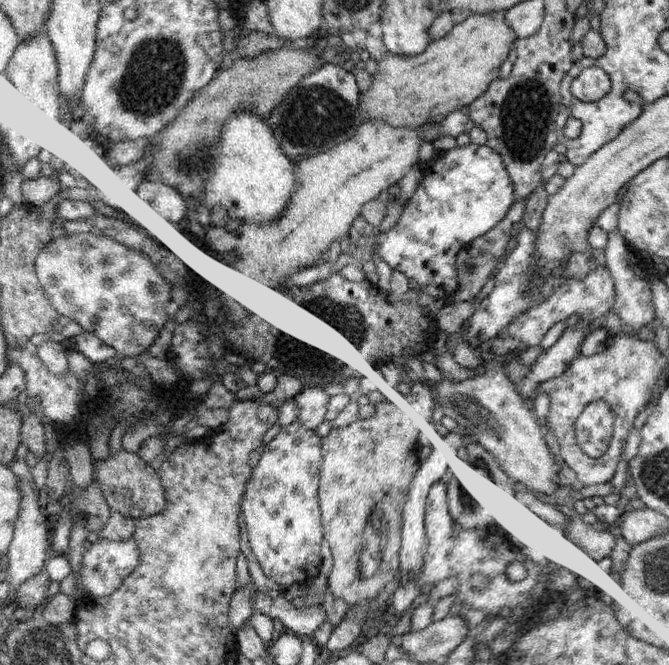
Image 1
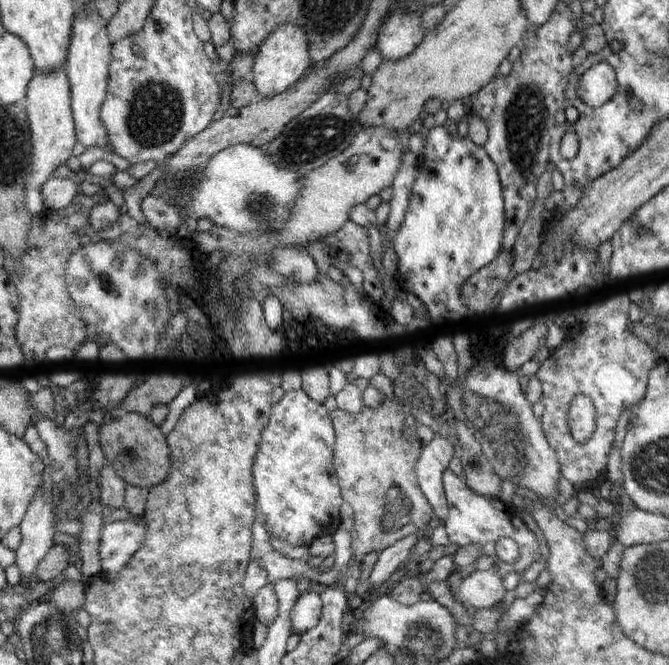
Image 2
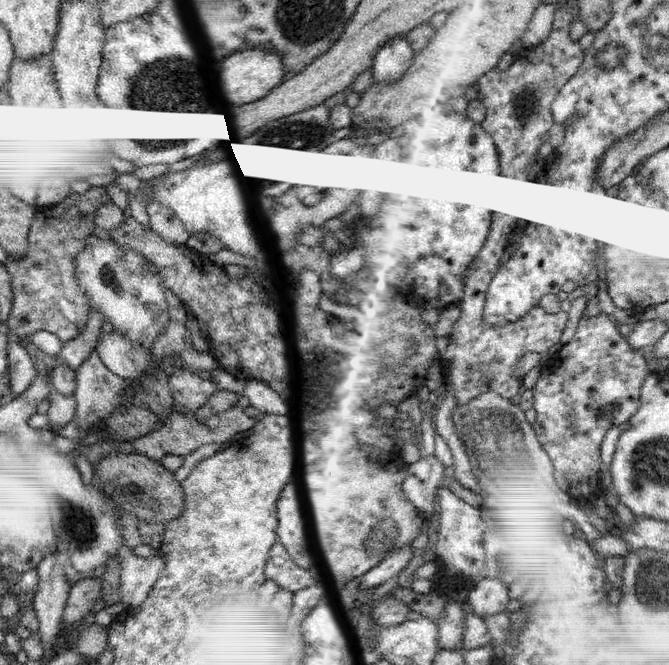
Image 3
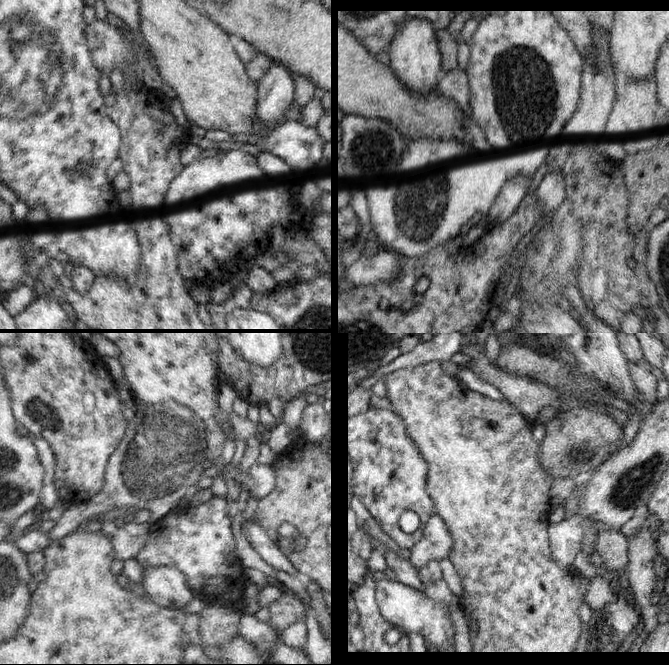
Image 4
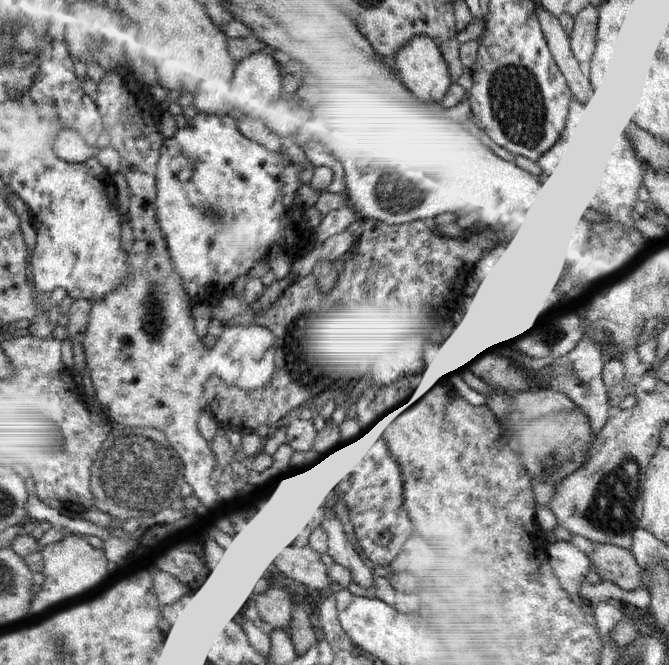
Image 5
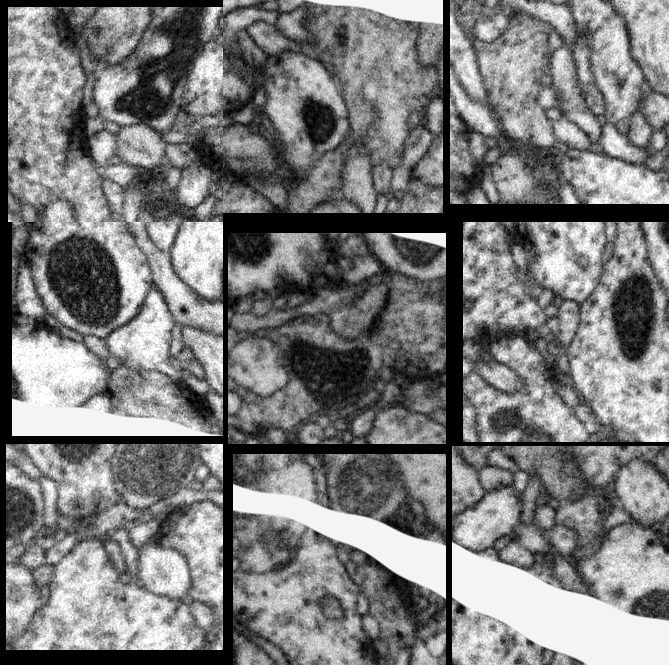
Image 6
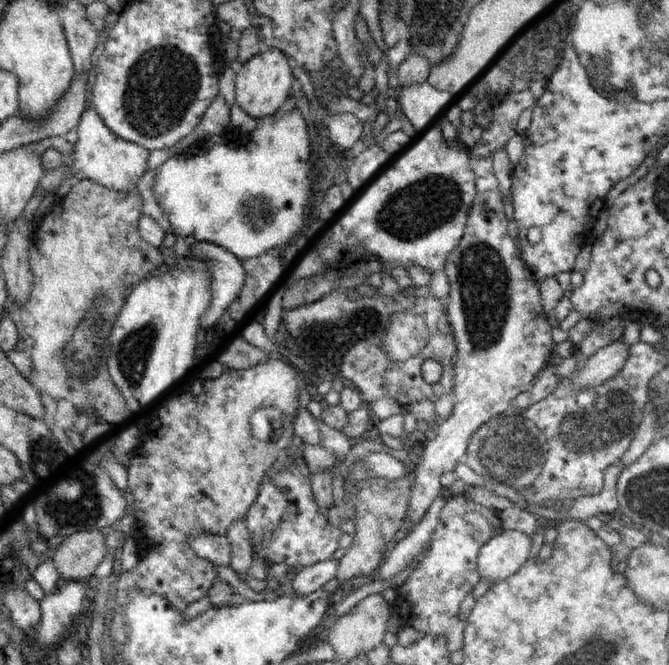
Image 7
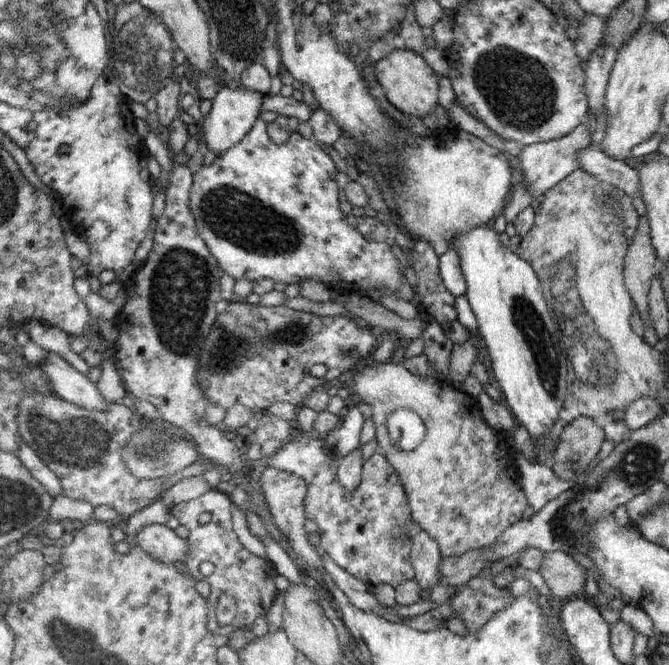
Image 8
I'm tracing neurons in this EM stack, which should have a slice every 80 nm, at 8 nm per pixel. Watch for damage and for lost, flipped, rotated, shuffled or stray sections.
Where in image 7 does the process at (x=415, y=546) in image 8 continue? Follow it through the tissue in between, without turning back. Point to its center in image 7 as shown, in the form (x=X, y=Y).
(x=242, y=548)

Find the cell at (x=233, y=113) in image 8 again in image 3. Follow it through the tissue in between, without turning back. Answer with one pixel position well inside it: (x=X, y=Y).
(x=391, y=61)

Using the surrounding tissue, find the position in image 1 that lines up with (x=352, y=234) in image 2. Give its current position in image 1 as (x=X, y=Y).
(x=358, y=229)

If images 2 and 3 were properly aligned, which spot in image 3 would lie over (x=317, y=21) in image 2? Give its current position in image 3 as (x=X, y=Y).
(x=300, y=35)

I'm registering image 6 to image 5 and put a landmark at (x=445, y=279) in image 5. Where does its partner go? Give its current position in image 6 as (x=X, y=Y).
(x=246, y=74)

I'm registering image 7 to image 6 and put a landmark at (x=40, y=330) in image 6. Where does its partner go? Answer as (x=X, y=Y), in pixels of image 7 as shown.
(x=208, y=146)

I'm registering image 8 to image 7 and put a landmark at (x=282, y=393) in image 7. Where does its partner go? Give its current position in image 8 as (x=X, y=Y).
(x=390, y=399)

